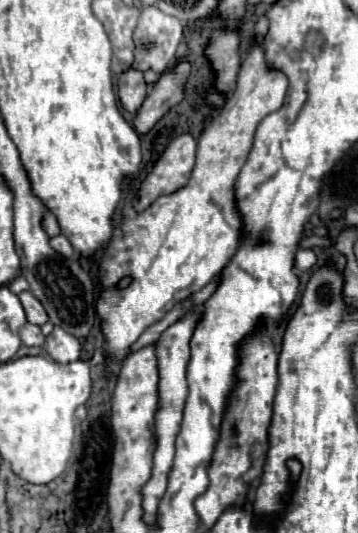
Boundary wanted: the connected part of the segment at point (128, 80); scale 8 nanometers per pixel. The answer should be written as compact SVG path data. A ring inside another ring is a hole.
M130 68L130 70L120 74L120 78L118 78L118 98L120 98L120 104L122 104L124 110L134 114L142 106L142 102L146 98L146 90L148 90L148 86L146 86L140 70Z

